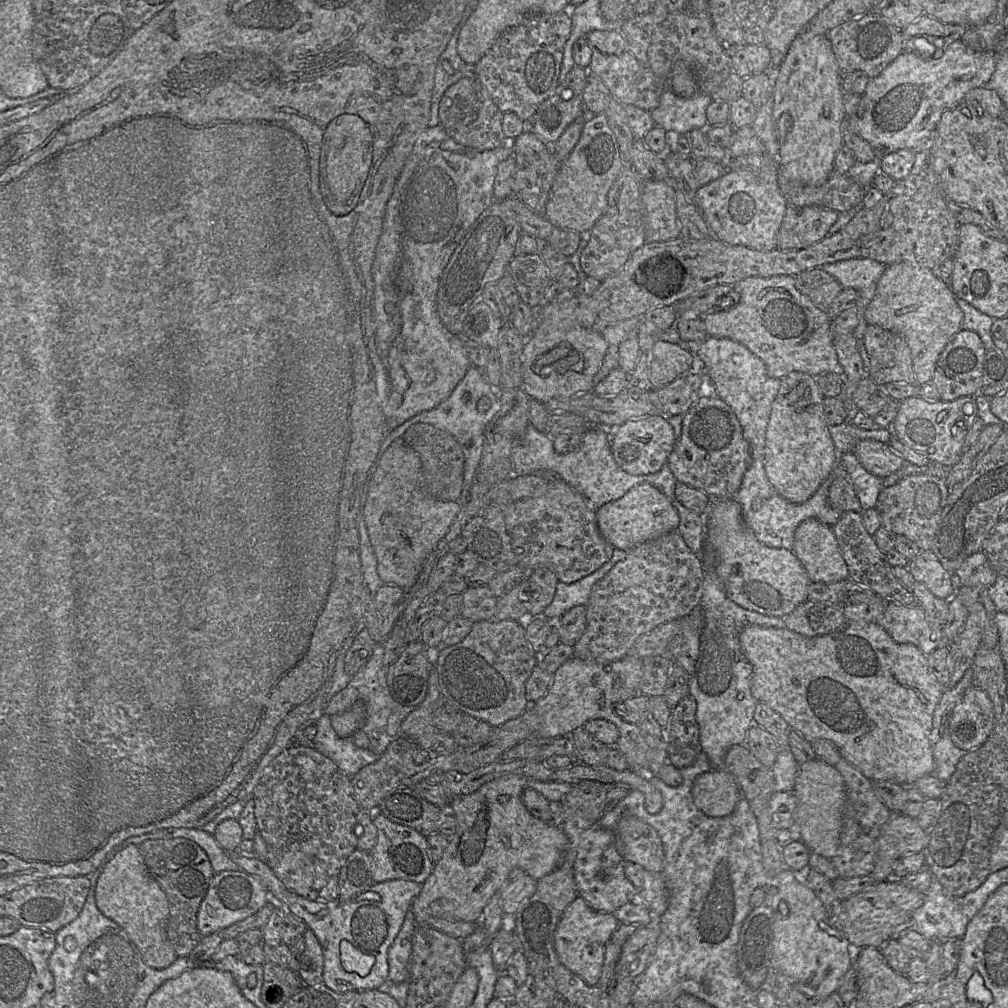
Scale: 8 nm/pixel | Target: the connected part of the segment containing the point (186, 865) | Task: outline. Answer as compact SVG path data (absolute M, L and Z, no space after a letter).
M185 838L146 840L137 845L151 876L165 892L169 902L167 936L178 957L187 957L202 936L197 930L197 911L214 871L206 853Z

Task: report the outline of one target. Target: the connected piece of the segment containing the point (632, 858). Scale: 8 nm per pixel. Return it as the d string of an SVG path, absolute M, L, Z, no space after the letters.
M623 815L617 823L617 848L624 861L651 872L664 870L664 851L658 832L634 815Z

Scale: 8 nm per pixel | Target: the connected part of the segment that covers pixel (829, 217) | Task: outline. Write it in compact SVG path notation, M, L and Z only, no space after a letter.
M788 205L778 237L783 251L809 247L829 235L839 213L820 206Z

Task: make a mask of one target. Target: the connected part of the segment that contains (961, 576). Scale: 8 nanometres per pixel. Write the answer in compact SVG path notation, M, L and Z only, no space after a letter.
M980 551L967 557L954 572L958 585L991 586L998 574L991 568L986 556Z

